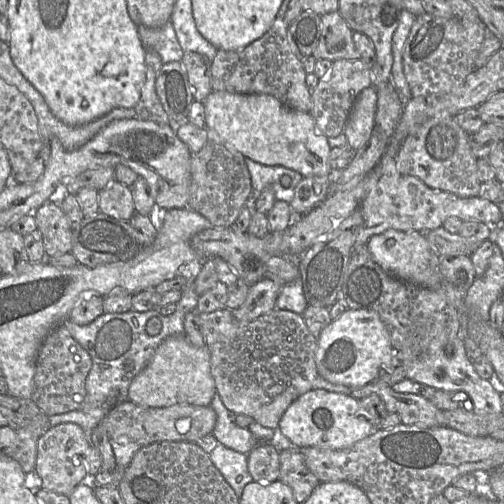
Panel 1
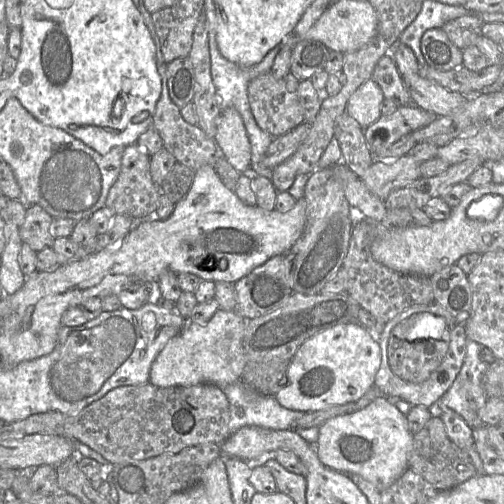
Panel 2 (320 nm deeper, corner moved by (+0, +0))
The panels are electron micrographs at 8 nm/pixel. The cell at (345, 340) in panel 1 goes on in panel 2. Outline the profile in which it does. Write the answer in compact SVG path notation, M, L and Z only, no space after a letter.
M339 324L312 336L299 347L288 367L287 383L275 398L281 406L304 413L355 402L370 388L375 387L375 376L380 364L379 343L369 336L363 324Z

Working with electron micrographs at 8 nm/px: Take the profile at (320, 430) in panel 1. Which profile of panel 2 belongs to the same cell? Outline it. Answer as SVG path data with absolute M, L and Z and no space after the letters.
M382 394L365 408L351 414L327 420L319 427L317 453L330 469L357 474L379 490L392 485L408 468L413 445L413 432L406 415L394 404L394 399Z

